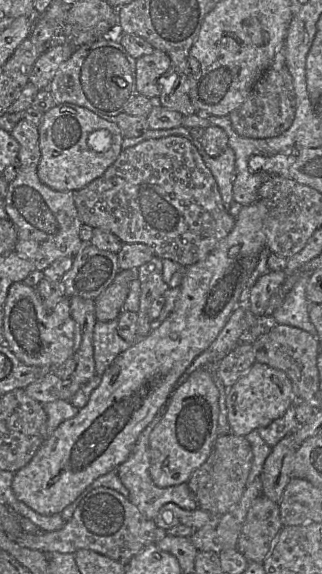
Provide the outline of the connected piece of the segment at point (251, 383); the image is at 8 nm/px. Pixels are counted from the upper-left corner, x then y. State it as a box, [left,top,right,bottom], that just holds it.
[226,362,294,436]

